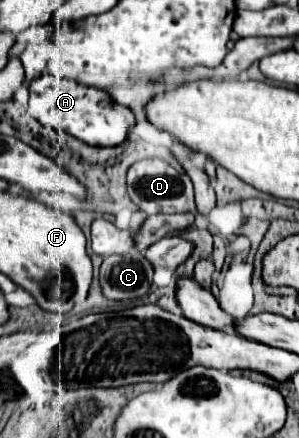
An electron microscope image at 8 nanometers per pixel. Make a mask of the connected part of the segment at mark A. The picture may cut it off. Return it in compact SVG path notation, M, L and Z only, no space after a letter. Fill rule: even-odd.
M40 74L28 86L30 100L28 100L28 114L38 120L42 126L64 130L74 138L92 144L92 146L116 146L124 142L128 128L136 124L134 114L130 108L120 106L110 100L110 96L94 86L86 86L68 78L54 78L50 74ZM100 102L108 102L106 108Z

